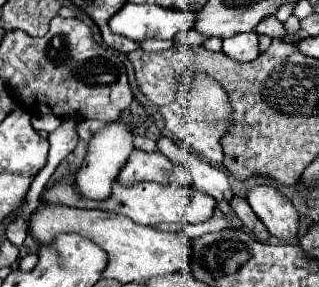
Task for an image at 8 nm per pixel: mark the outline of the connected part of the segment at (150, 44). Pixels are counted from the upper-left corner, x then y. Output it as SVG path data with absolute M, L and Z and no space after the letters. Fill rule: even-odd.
M146 39L140 42L140 47L143 51L161 51L168 50L174 46L174 40L159 40L159 39Z

